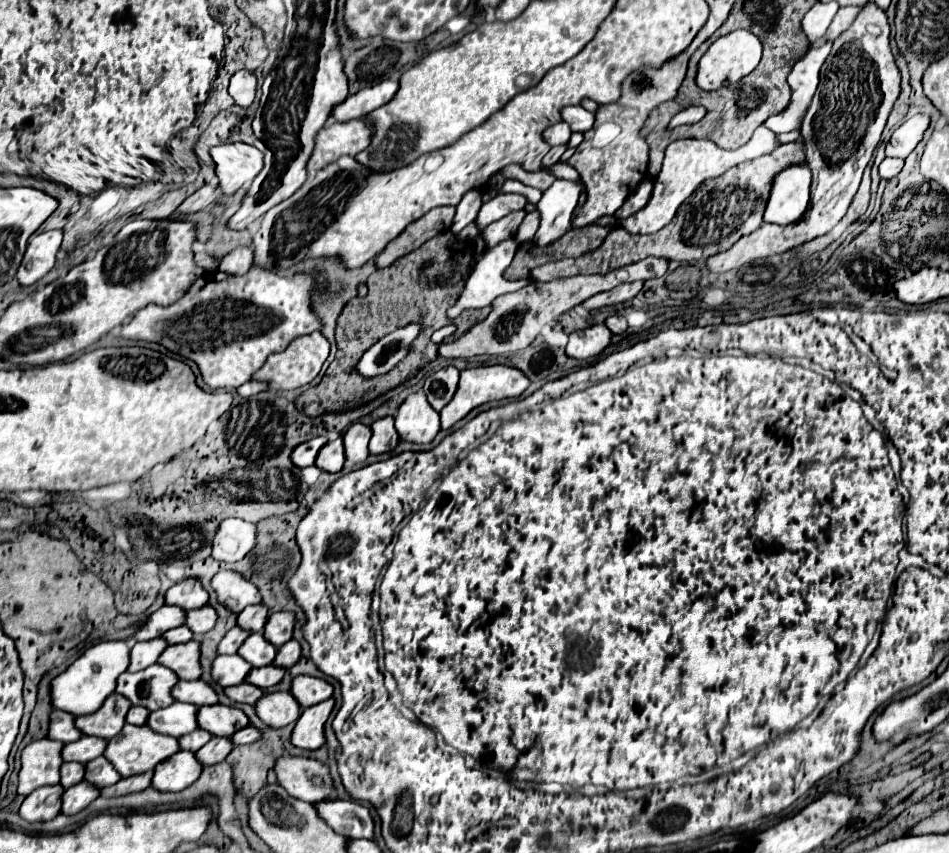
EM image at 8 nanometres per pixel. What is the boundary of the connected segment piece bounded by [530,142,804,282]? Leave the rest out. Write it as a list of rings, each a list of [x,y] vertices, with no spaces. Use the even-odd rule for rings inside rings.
[[[788,142],[776,146],[770,154],[760,158],[742,162],[730,168],[726,174],[706,180],[688,200],[682,202],[676,216],[662,230],[648,236],[632,236],[622,228],[612,228],[600,248],[590,250],[578,258],[564,258],[558,262],[542,264],[532,270],[532,278],[538,282],[550,282],[556,278],[566,278],[572,274],[606,274],[614,268],[644,260],[646,256],[678,260],[678,262],[694,262],[706,260],[712,254],[728,250],[740,236],[756,230],[762,224],[764,206],[768,200],[768,190],[776,172],[784,170],[788,162],[796,162],[796,158],[804,158],[804,148],[800,142]]]

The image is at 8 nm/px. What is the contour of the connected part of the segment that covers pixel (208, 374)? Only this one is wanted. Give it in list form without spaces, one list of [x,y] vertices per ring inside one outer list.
[[[250,268],[250,272],[246,272],[244,276],[228,276],[222,272],[208,274],[208,278],[198,278],[178,302],[170,306],[148,304],[146,308],[138,310],[134,318],[120,328],[120,336],[126,340],[162,344],[166,350],[194,360],[204,382],[212,390],[236,390],[240,384],[250,380],[250,376],[266,362],[270,354],[288,348],[288,344],[296,336],[320,330],[320,320],[310,310],[311,290],[312,277],[304,273],[297,273],[294,278],[280,278],[268,270]]]

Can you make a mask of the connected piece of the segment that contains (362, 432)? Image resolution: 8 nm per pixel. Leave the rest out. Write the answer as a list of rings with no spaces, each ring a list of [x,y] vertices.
[[[354,422],[344,432],[344,448],[346,448],[346,462],[348,464],[362,464],[368,458],[368,440],[372,432],[366,424]]]

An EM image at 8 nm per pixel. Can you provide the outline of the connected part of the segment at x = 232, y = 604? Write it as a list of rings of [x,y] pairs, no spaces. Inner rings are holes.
[[[218,572],[212,578],[212,588],[218,596],[218,604],[222,604],[228,610],[234,610],[236,614],[242,612],[246,606],[260,602],[256,586],[248,584],[236,572]]]

